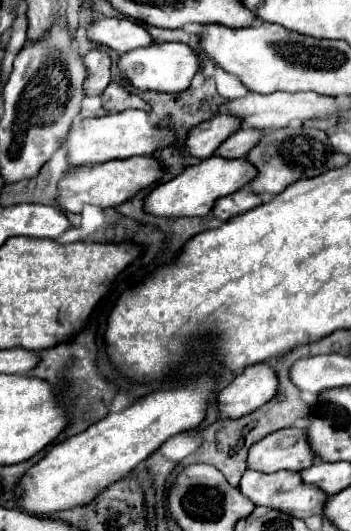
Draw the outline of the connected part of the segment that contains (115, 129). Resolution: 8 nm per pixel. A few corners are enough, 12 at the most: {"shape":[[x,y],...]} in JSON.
{"shape":[[142,110],[86,118],[62,146],[70,166],[152,154],[174,142]]}

